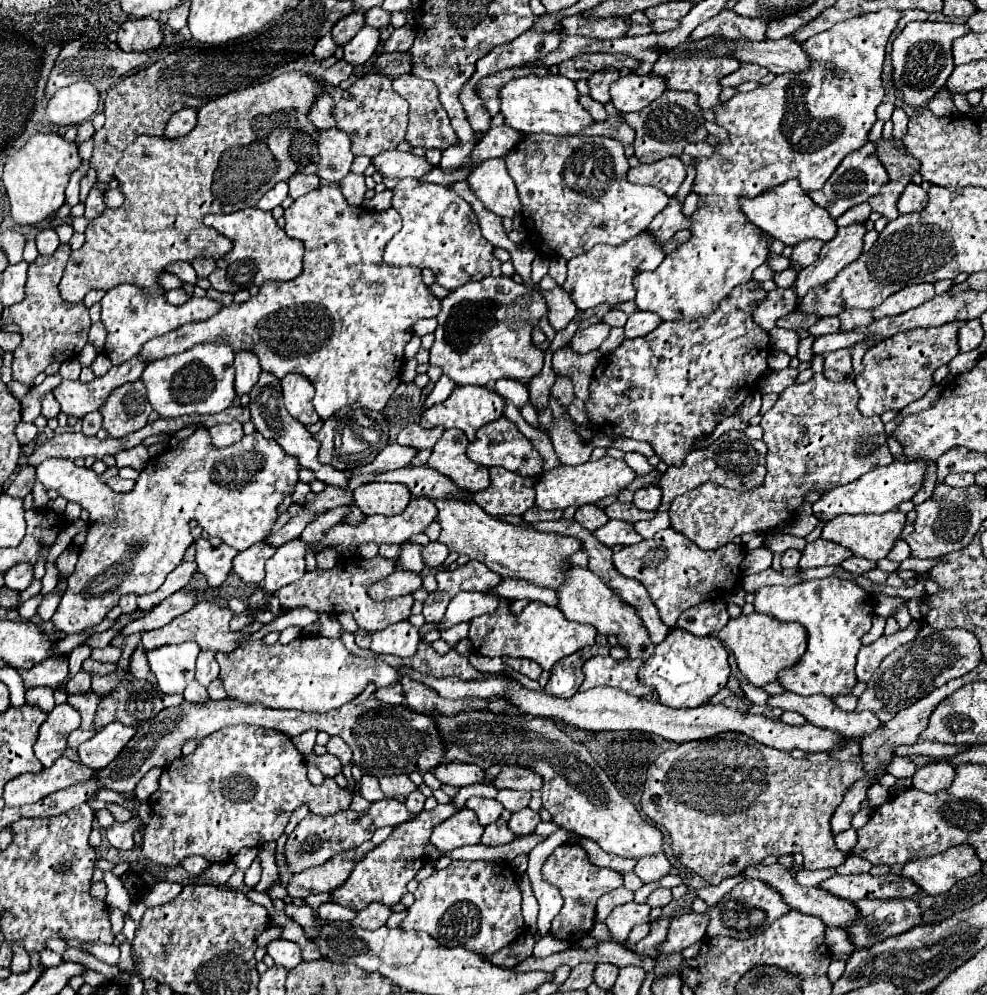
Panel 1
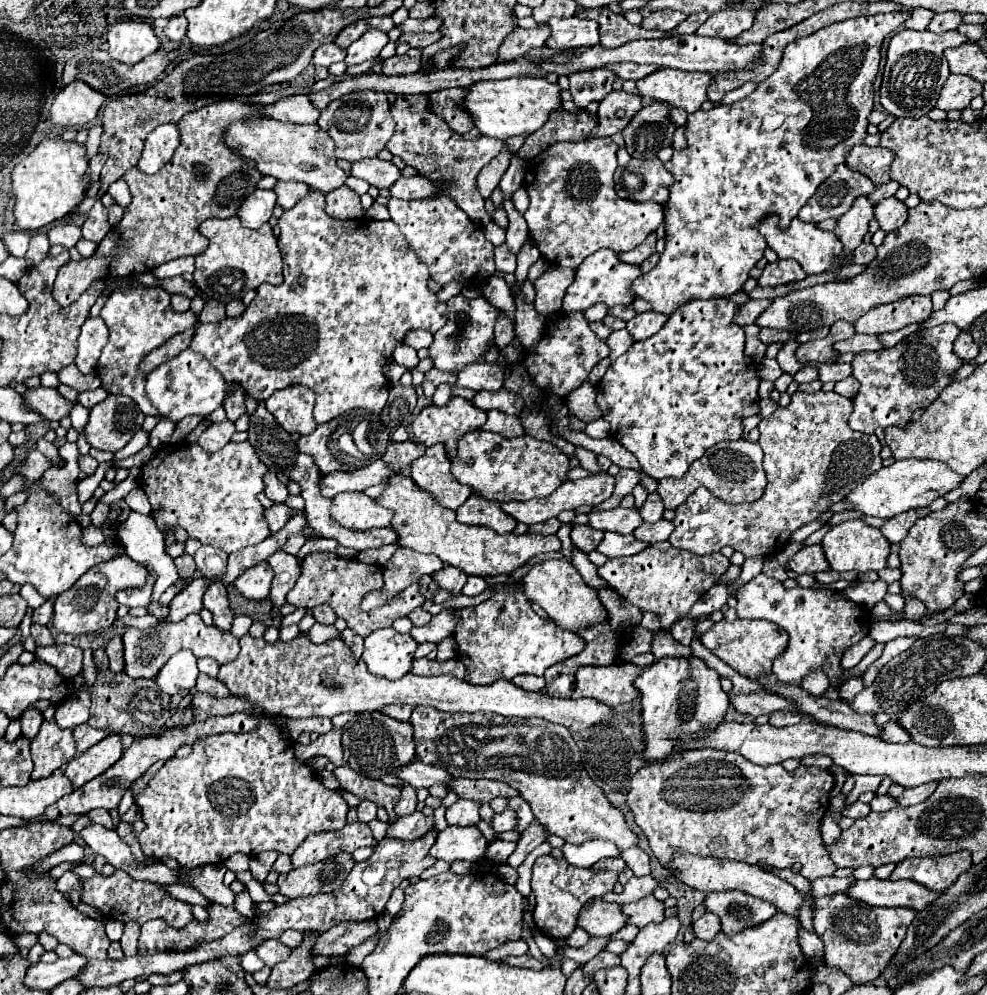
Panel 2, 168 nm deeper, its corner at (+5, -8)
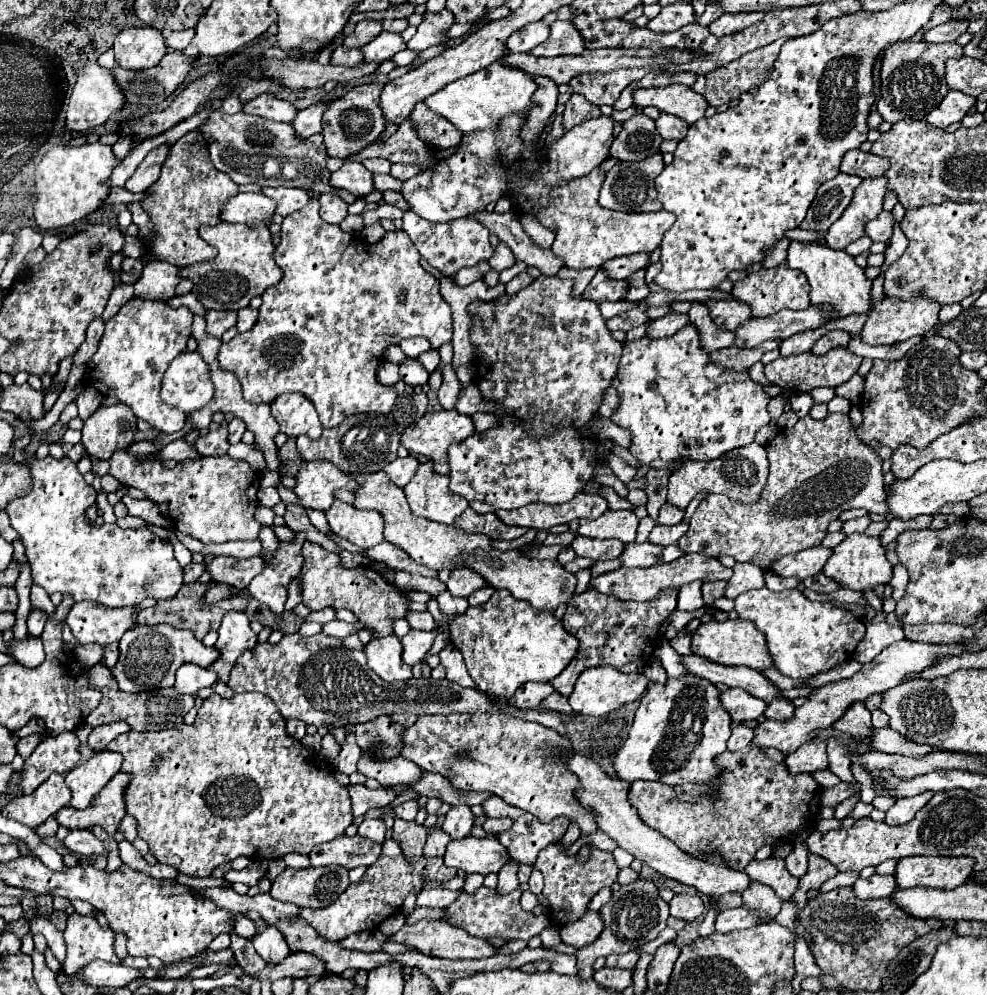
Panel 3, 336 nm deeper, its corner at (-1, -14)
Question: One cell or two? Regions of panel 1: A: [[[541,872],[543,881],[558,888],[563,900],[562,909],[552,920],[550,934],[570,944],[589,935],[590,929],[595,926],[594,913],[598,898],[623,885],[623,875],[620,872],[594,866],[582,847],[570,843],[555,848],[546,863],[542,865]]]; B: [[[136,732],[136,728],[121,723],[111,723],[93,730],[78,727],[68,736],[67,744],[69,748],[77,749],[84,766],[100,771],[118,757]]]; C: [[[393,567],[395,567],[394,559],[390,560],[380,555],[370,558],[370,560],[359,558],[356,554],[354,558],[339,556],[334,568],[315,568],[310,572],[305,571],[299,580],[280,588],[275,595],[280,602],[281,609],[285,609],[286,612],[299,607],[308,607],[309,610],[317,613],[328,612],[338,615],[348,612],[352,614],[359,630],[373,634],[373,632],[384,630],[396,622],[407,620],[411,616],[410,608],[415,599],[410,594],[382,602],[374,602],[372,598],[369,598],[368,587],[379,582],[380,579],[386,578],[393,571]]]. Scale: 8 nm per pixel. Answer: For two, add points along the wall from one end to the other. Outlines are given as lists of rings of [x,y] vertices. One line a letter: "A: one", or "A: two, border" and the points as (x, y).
A: one
B: two, border (97, 729), (94, 735), (84, 741), (77, 749)
C: one

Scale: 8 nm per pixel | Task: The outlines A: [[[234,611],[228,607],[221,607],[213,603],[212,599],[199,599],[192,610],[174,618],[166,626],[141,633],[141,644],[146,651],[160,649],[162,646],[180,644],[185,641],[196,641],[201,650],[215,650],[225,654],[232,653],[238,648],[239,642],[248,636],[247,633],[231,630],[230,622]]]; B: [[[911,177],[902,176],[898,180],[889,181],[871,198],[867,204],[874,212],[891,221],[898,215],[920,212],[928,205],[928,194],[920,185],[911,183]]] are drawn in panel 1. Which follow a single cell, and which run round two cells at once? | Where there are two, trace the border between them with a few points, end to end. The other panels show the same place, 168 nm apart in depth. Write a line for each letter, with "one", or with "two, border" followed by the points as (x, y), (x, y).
A: one
B: two, border (910, 183), (901, 191), (896, 199), (895, 208), (899, 214)

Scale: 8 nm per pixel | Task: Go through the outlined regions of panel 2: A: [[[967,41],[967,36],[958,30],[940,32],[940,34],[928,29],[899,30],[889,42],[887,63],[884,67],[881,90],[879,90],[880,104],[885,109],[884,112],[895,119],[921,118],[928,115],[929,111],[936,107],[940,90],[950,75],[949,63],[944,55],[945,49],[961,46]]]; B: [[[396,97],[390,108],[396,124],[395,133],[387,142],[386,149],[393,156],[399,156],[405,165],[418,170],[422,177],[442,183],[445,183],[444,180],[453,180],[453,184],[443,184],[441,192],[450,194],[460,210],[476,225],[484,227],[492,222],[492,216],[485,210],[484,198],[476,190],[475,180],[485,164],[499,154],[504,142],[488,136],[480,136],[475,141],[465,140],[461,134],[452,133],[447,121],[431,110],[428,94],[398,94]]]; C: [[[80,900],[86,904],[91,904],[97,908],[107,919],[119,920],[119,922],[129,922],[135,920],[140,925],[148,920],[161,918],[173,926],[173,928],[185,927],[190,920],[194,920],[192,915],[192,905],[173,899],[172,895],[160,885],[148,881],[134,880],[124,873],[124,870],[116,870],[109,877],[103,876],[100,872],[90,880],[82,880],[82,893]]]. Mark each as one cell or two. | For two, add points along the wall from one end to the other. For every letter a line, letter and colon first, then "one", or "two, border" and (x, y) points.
A: one
B: one
C: one

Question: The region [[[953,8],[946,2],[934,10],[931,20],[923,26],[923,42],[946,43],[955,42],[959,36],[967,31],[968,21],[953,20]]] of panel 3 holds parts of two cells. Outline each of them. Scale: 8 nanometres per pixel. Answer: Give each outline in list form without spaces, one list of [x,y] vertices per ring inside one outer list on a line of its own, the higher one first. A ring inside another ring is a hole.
[[[943,2],[934,10],[931,20],[927,22],[927,24],[925,24],[926,26],[923,26],[923,32],[927,32],[927,30],[930,30],[935,26],[945,24],[946,22],[951,21],[953,19],[952,15],[953,8],[949,7],[949,5],[946,2]]]
[[[951,20],[945,24],[941,24],[927,30],[923,34],[923,42],[929,43],[946,43],[955,42],[959,36],[962,36],[967,31],[969,26],[968,21]]]

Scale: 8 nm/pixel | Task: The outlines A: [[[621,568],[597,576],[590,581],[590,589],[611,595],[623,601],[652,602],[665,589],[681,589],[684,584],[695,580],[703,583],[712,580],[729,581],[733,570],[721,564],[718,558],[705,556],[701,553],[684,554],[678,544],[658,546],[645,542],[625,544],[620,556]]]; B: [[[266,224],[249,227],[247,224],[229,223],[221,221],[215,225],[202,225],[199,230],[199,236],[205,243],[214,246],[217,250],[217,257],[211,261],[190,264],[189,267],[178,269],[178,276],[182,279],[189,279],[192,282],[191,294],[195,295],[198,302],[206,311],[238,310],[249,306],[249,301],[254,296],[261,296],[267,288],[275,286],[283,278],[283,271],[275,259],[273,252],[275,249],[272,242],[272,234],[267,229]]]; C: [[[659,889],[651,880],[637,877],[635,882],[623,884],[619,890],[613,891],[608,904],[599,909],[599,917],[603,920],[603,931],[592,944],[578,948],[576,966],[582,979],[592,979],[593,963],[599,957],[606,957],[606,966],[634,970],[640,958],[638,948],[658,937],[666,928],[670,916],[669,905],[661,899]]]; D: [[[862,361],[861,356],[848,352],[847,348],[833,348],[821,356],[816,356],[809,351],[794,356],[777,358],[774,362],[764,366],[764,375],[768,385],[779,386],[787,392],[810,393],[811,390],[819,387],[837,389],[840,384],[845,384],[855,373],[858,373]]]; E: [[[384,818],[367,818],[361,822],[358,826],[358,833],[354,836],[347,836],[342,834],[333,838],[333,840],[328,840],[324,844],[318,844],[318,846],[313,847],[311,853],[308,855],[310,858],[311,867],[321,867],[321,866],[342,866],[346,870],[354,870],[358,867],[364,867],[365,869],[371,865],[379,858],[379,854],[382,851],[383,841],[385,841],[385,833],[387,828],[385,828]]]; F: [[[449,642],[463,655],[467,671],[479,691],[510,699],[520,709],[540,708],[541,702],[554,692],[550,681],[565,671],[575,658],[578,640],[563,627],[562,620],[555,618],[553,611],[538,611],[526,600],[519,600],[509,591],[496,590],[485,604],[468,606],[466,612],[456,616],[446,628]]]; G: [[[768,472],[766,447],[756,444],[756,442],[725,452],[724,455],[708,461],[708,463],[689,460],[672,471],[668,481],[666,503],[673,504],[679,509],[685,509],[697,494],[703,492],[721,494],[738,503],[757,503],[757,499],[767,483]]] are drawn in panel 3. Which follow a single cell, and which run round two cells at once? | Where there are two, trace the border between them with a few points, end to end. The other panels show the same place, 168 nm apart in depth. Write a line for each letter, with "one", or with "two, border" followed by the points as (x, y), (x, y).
A: two, border (682, 553), (673, 561), (666, 563), (658, 563), (647, 567), (622, 566)
B: one
C: two, border (635, 951), (630, 950), (620, 954), (611, 952), (605, 956)
D: one
E: two, border (357, 833), (370, 839), (382, 844)
F: two, border (549, 682), (529, 681), (523, 683), (512, 694), (511, 699)
G: one

